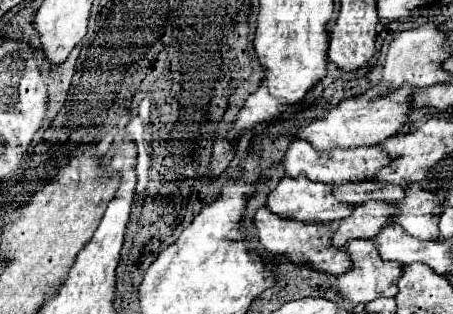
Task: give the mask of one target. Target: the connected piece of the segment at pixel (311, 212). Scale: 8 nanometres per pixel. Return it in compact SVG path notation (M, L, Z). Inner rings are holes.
M300 175L296 179L284 177L274 193L268 195L266 207L280 217L290 217L298 221L326 221L322 219L322 209L326 209L326 197L332 193L330 185L310 181Z

